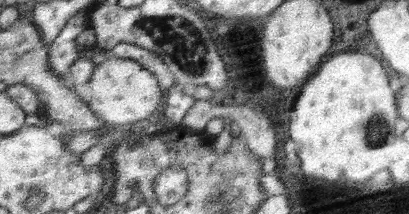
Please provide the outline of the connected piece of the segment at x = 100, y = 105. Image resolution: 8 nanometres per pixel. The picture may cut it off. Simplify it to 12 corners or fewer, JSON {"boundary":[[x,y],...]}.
{"boundary":[[134,60],[94,64],[82,87],[108,125],[155,119],[155,73]]}

